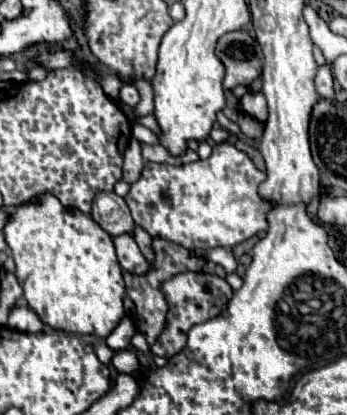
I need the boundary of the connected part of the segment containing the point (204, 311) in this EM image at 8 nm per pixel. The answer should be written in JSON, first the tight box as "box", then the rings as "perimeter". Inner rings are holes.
{"box":[150,270,234,358],"perimeter":[[[204,270],[176,274],[170,280],[162,282],[160,290],[164,292],[164,298],[168,302],[168,314],[166,314],[166,326],[158,336],[156,344],[150,346],[150,350],[156,356],[166,356],[166,358],[170,358],[172,354],[178,354],[184,348],[186,334],[194,324],[202,324],[210,318],[216,318],[220,312],[224,312],[224,306],[228,306],[234,292],[224,278],[218,278],[216,274],[204,272]]]}

